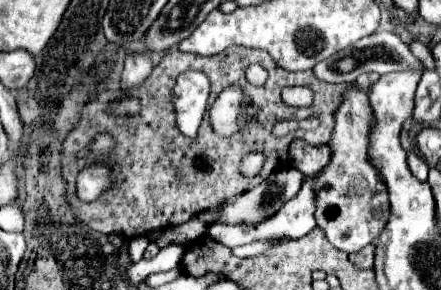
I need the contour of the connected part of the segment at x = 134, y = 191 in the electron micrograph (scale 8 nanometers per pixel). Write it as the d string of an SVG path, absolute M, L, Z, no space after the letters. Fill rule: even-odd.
M233 46L223 54L215 56L197 56L197 54L183 54L177 48L167 50L169 54L161 58L161 62L153 68L153 74L149 76L149 82L145 86L137 86L137 90L131 90L129 96L139 100L139 112L133 116L115 116L109 114L107 108L115 100L115 92L111 90L101 90L99 96L89 102L89 108L83 110L81 122L73 134L63 142L61 146L61 174L67 184L65 200L71 206L71 212L75 214L77 222L87 224L91 230L101 232L101 234L117 234L125 240L141 238L141 236L151 236L153 226L169 226L169 216L181 216L185 212L201 212L217 204L227 204L233 198L249 192L251 188L259 186L263 180L269 178L269 174L275 170L275 166L281 166L283 162L289 162L289 144L291 140L299 138L305 140L311 146L325 146L329 144L329 138L333 134L335 126L335 110L341 106L343 92L345 90L357 90L351 84L329 84L319 80L311 70L305 72L287 72L283 70L265 50L253 50L245 46ZM249 64L261 64L267 72L269 78L263 86L251 86L245 78L245 68ZM199 68L203 74L209 76L211 80L211 96L209 104L213 98L229 84L243 84L245 90L249 90L249 98L257 102L257 110L261 110L261 122L253 126L253 130L245 130L241 138L217 138L213 130L209 130L207 114L203 116L203 122L199 126L199 136L195 140L185 138L175 122L175 108L171 102L175 80L179 74L185 70L195 70ZM293 84L307 84L315 92L315 100L311 108L281 108L281 88L293 86ZM309 116L319 118L319 128L317 130L295 130L283 138L273 136L273 126L281 120L305 120ZM99 132L107 132L115 138L115 148L107 154L99 154L97 160L109 162L109 166L115 168L117 174L117 188L109 190L105 198L93 204L79 202L75 196L75 178L79 170L91 162L95 162L95 156L87 156L77 160L75 154L81 148L87 148L89 142ZM247 152L265 152L267 162L263 172L257 178L245 178L239 174L239 162L243 154Z

